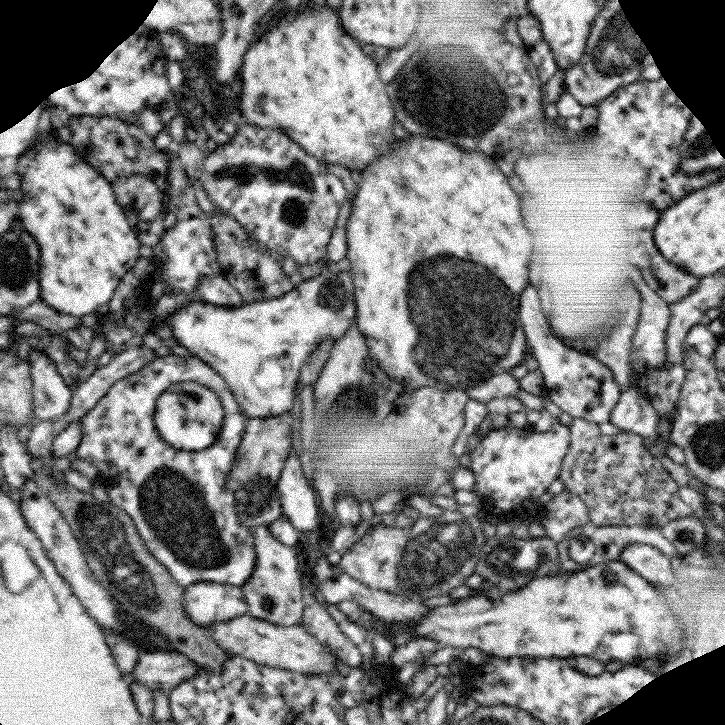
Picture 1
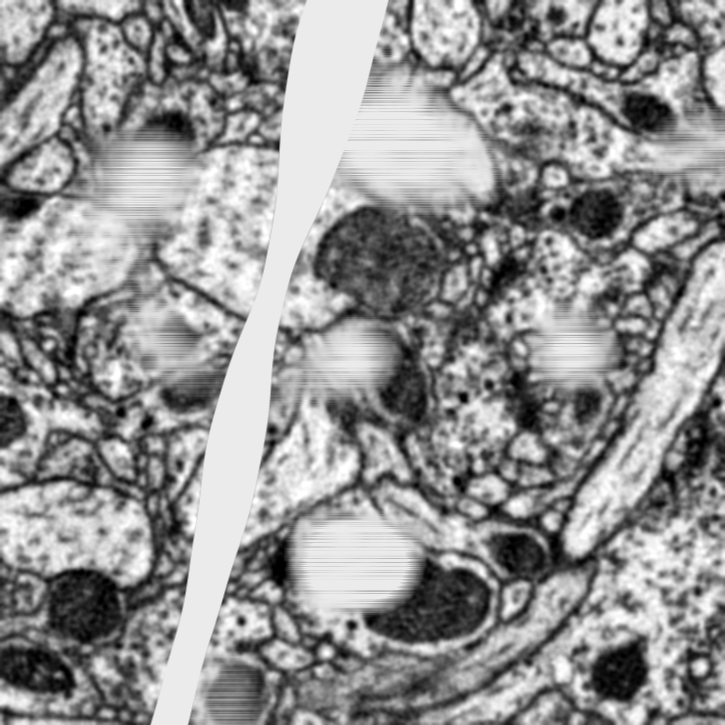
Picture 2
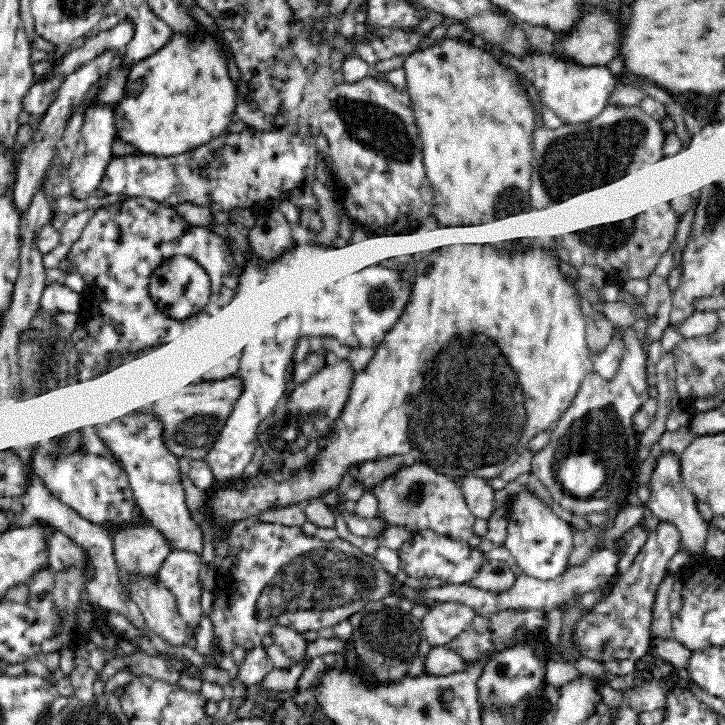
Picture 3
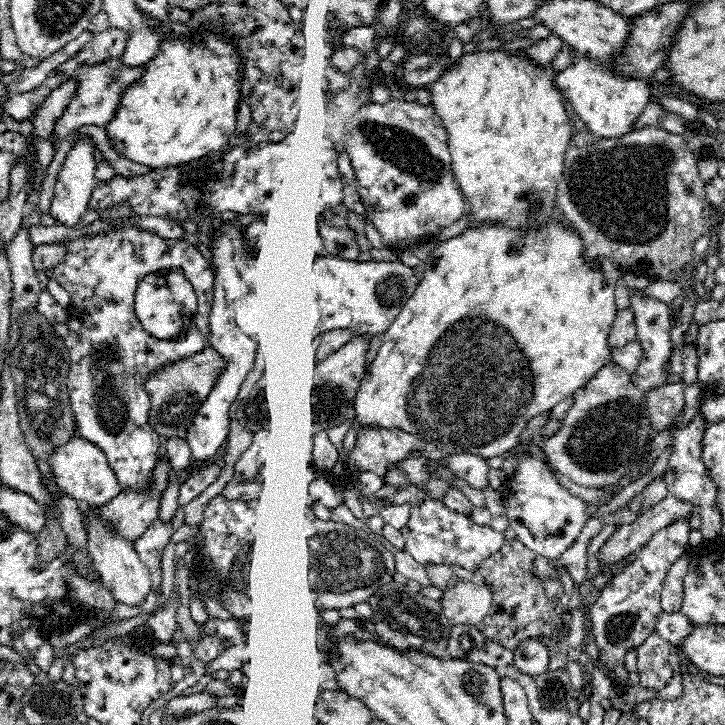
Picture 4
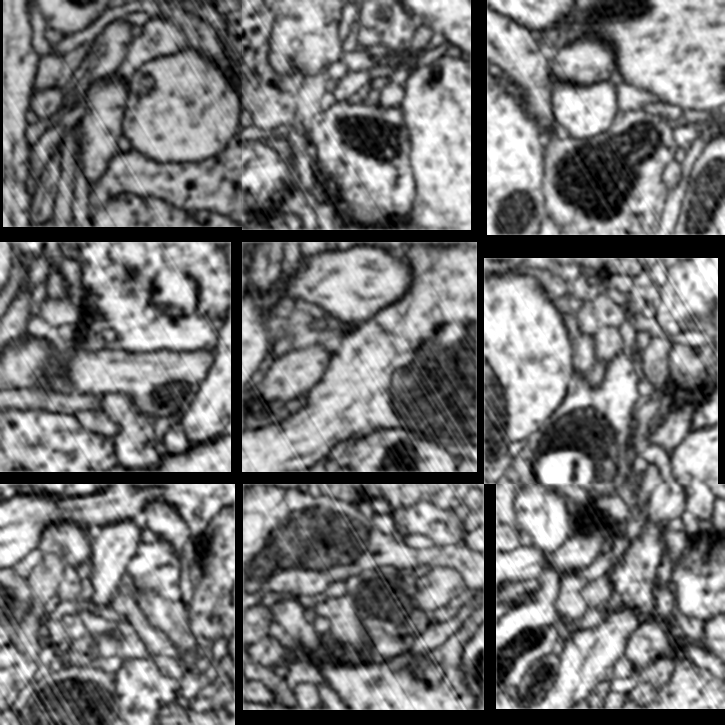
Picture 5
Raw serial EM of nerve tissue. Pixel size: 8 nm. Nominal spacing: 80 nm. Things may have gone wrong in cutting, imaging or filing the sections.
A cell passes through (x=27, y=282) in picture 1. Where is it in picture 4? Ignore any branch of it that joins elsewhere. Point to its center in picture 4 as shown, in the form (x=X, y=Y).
(x=100, y=89)

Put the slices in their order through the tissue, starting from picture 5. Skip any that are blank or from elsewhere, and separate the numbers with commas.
5, 3, 4, 1, 2

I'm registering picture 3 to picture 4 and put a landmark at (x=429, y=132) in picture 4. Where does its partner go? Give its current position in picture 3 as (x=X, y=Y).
(x=402, y=110)

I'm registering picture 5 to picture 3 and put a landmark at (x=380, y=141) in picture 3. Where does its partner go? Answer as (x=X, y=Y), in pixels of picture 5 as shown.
(x=374, y=147)

